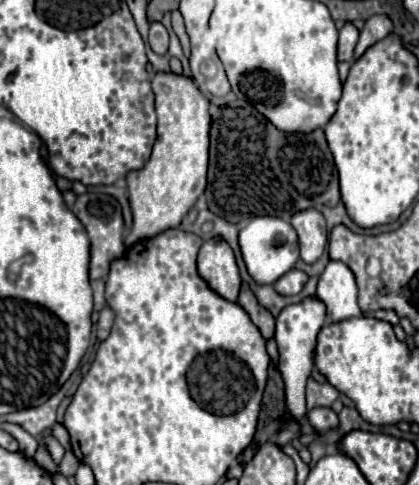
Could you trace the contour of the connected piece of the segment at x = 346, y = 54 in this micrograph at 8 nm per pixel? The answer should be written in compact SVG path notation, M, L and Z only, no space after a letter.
M345 22L345 26L339 30L339 52L337 52L339 60L353 62L353 50L357 38L359 38L359 30L351 22Z

